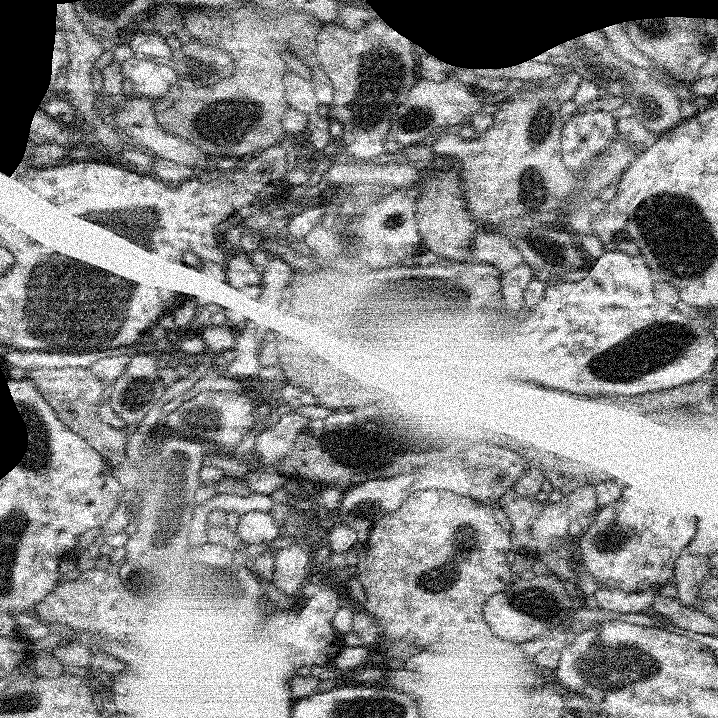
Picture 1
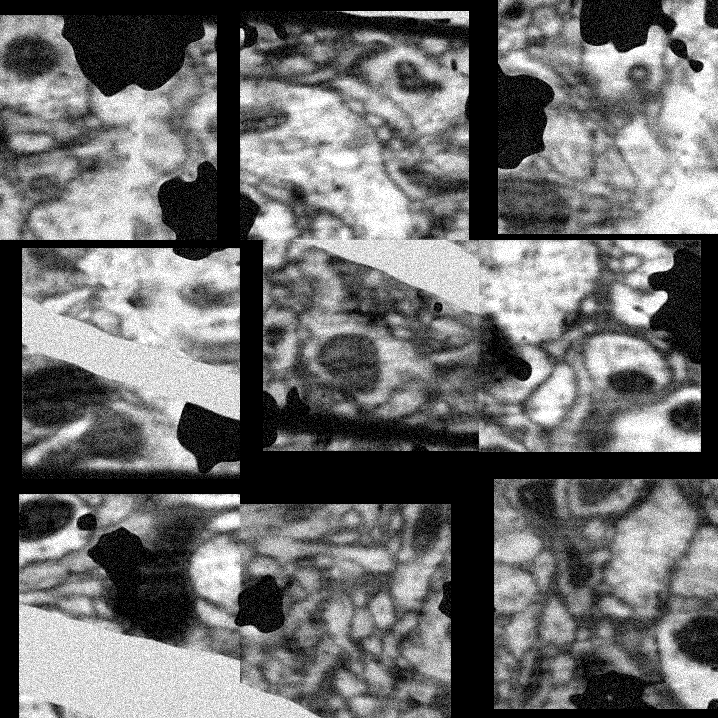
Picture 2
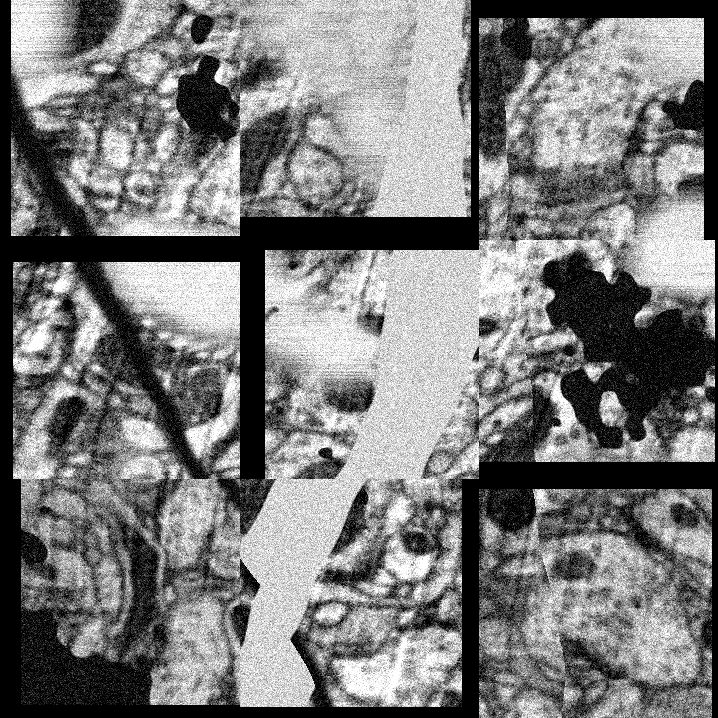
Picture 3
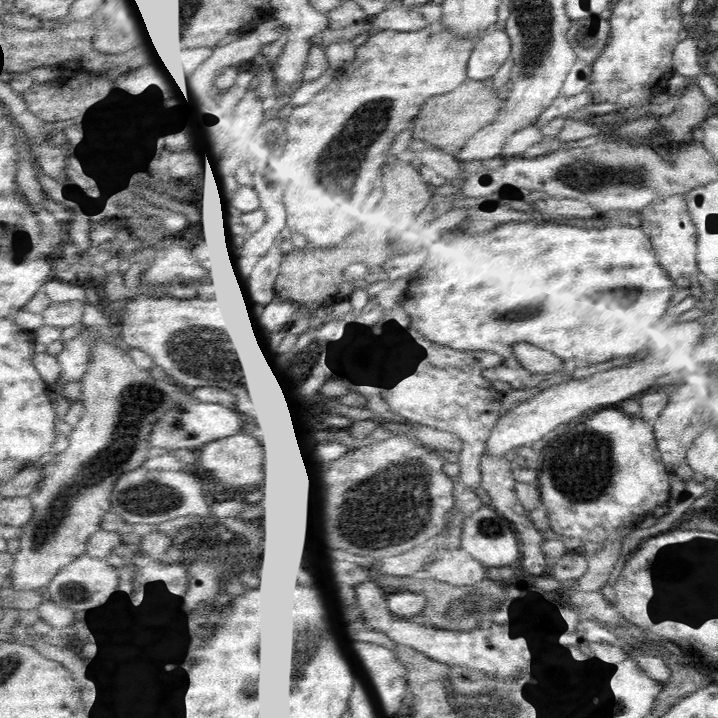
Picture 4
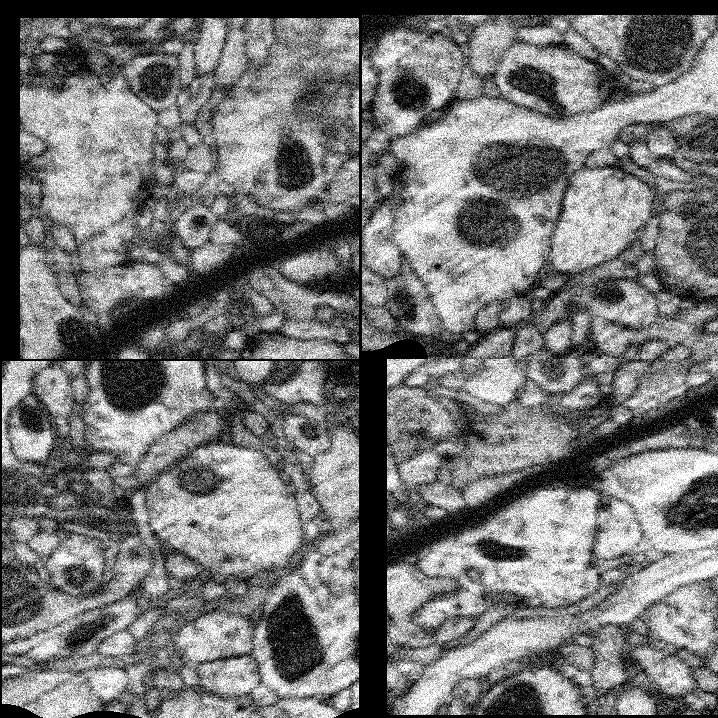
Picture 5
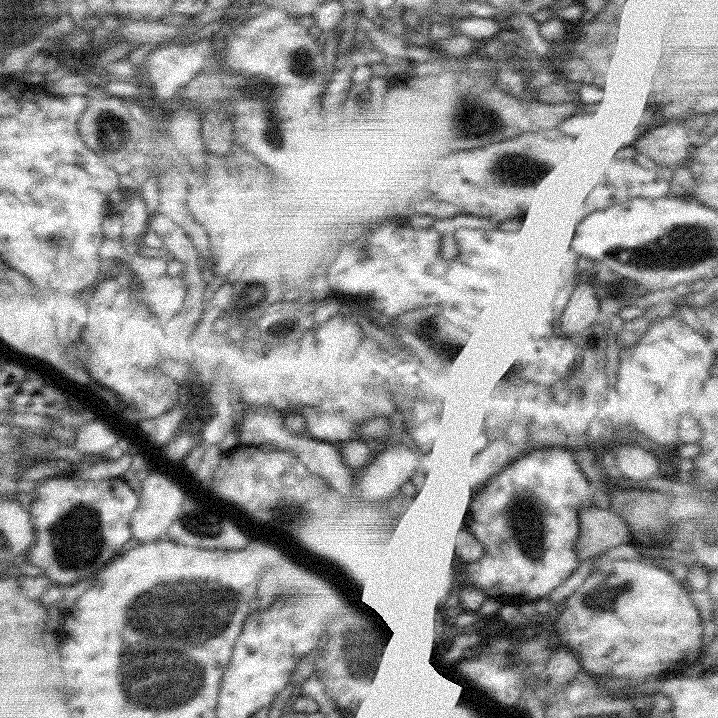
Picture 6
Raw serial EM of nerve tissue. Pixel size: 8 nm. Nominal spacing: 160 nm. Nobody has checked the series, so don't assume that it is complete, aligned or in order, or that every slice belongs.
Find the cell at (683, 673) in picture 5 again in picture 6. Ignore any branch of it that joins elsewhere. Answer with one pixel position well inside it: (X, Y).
(657, 423)

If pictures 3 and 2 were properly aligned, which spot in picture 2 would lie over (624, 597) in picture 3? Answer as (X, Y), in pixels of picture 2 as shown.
(330, 147)

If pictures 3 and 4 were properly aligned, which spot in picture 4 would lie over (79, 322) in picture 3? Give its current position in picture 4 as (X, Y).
(124, 317)

